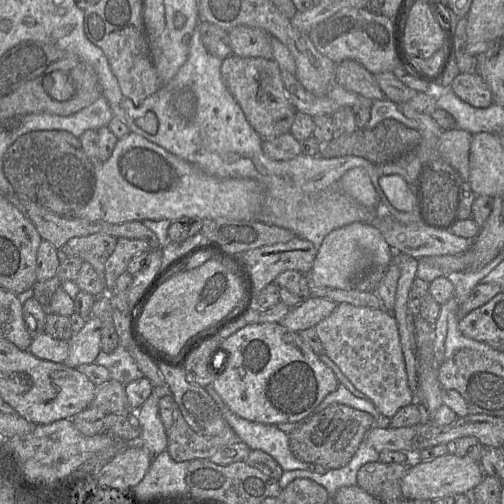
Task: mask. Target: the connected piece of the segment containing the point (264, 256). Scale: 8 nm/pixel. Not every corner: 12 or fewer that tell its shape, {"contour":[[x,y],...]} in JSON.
{"contour":[[298,237],[241,253],[254,298],[287,270],[309,274],[318,250]]}

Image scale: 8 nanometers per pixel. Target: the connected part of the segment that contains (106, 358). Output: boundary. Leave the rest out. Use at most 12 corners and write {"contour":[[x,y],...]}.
{"contour":[[121,344],[101,350],[94,363],[123,385],[144,377]]}

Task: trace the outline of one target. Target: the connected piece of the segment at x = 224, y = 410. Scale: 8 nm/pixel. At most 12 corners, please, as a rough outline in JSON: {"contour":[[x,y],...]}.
{"contour":[[205,390],[227,424],[251,450],[269,454],[283,471],[313,469],[292,454],[289,434],[251,422]]}

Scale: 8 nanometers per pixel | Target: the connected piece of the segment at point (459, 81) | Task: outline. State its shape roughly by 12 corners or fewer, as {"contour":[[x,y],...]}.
{"contour":[[477,72],[460,73],[450,86],[476,108],[493,104],[490,88]]}

